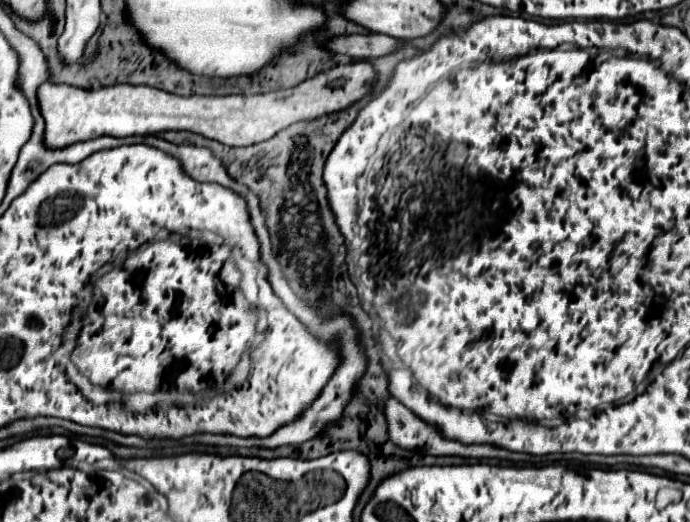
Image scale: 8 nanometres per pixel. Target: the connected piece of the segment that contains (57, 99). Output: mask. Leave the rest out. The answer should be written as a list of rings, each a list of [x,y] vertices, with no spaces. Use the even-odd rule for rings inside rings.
[[[368,62],[338,64],[288,90],[256,96],[176,96],[150,86],[116,84],[98,90],[82,90],[68,84],[40,84],[36,90],[40,114],[46,120],[44,146],[66,148],[98,136],[158,134],[166,130],[188,130],[226,146],[252,146],[272,138],[296,120],[310,120],[338,112],[370,92],[374,70]],[[340,82],[340,84],[336,84]]]

